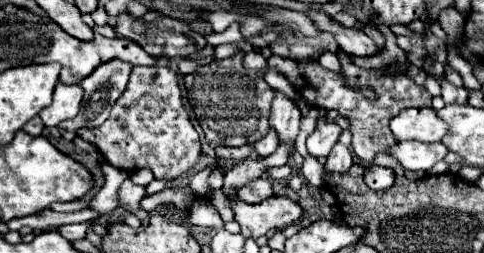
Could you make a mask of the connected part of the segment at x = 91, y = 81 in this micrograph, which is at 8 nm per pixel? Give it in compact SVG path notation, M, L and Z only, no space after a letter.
M114 61L98 67L94 75L82 79L80 81L80 87L84 89L82 111L76 115L76 119L58 125L60 135L66 139L74 139L78 129L100 127L110 117L110 109L116 103L116 99L124 93L130 71L132 71L130 63Z

